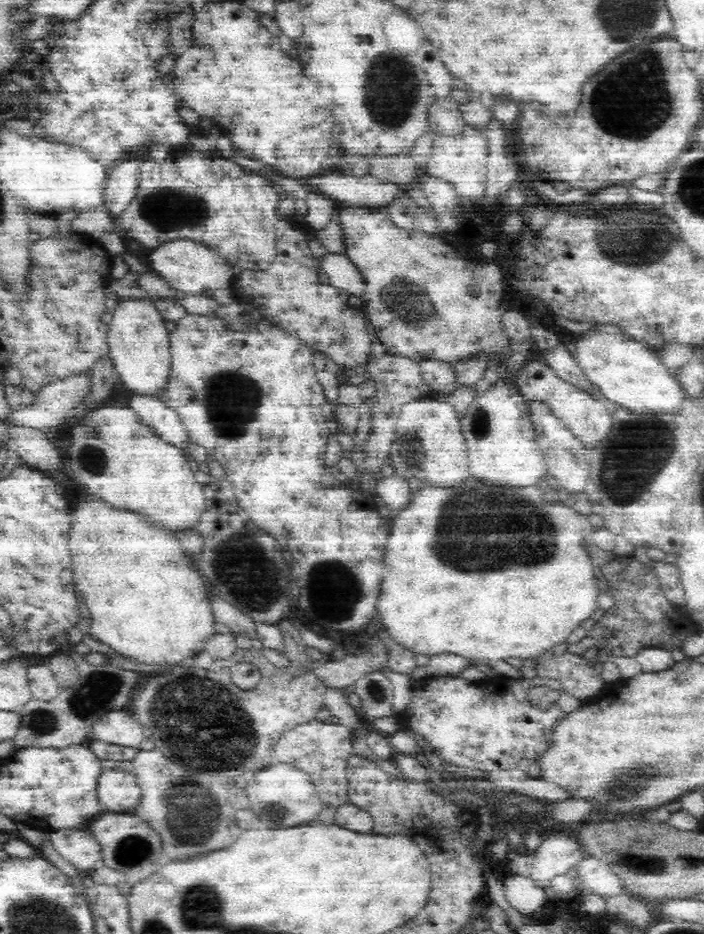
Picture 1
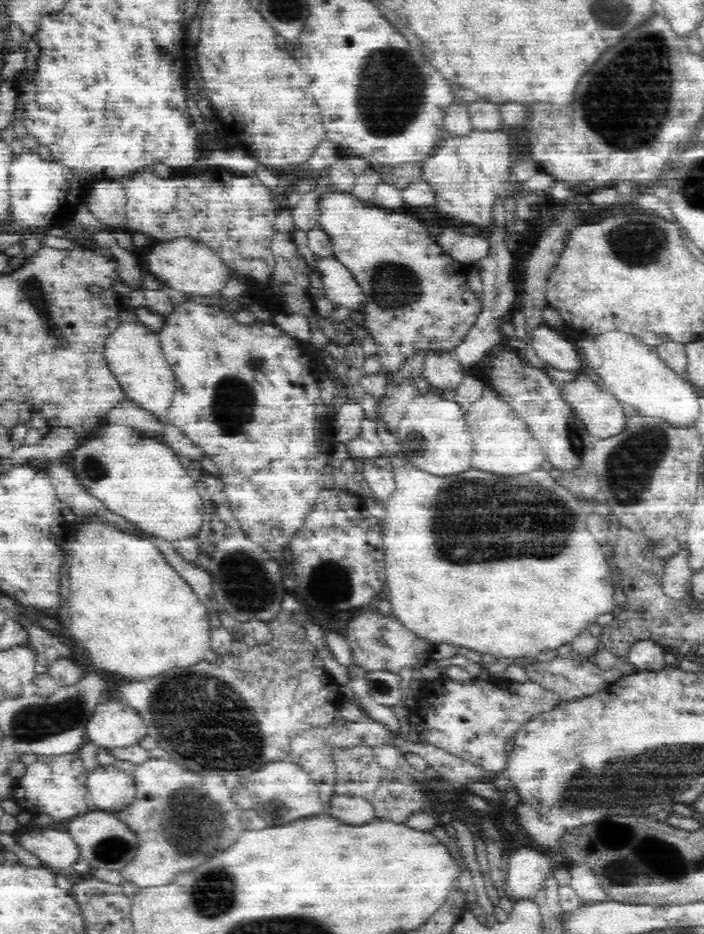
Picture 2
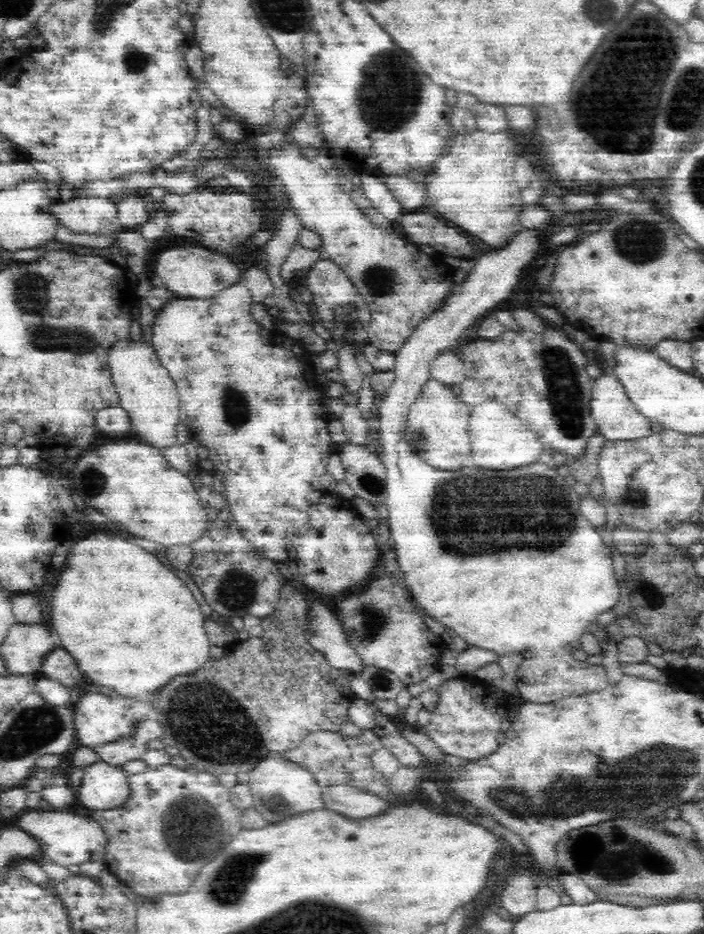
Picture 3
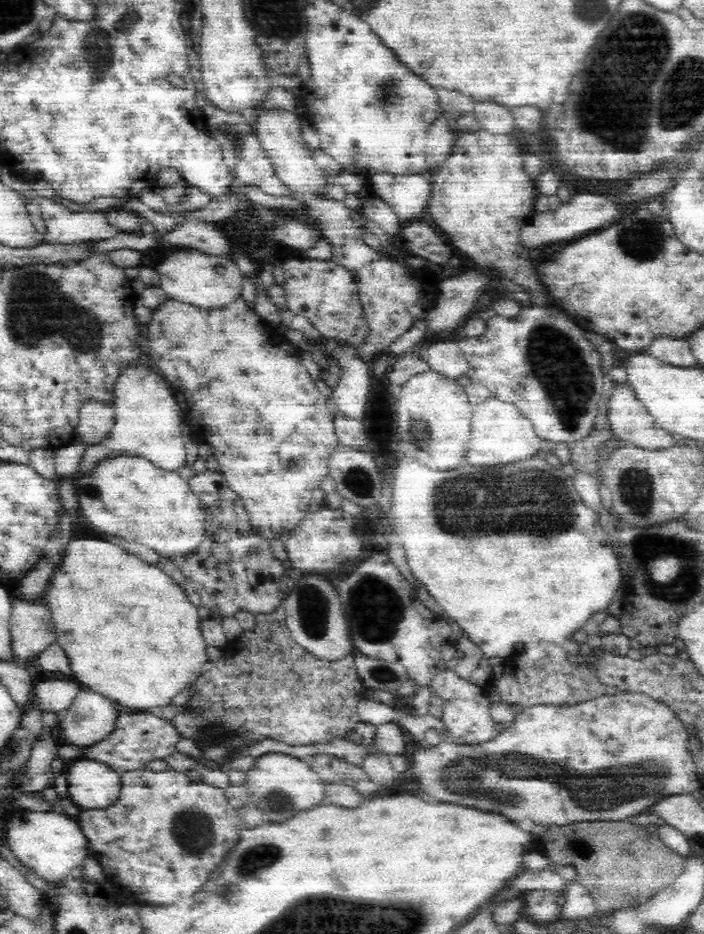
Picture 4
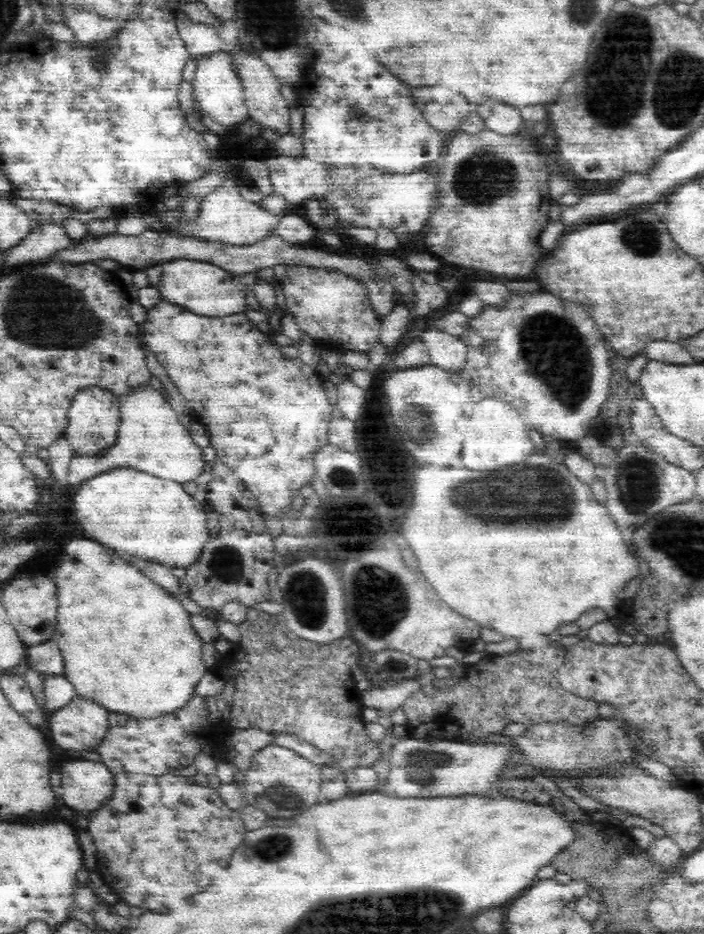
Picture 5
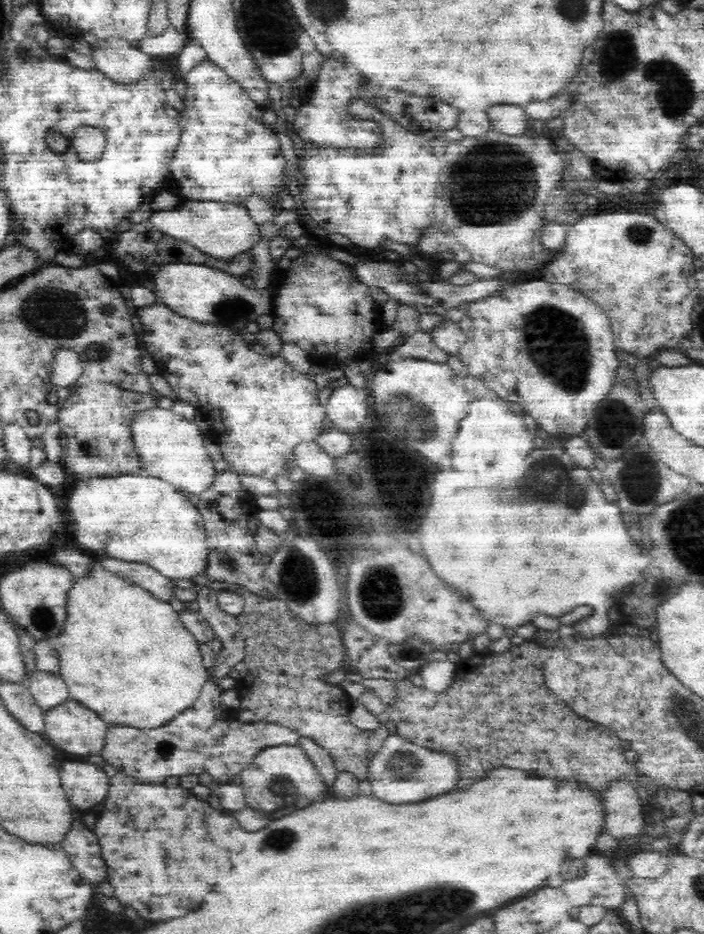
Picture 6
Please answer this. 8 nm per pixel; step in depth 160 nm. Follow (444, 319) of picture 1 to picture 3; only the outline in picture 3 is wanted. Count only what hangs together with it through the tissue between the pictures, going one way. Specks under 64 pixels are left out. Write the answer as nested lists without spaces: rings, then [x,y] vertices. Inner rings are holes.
[[[281,139],[278,145],[282,146],[266,151],[268,167],[285,186],[285,195],[296,207],[304,226],[320,234],[325,248],[323,254],[344,269],[367,300],[371,312],[364,324],[367,341],[396,356],[428,318],[447,310],[458,287],[454,282],[458,267],[450,266],[439,254],[430,255],[420,250],[398,220],[389,219],[388,226],[382,226],[366,218],[352,197],[340,188],[337,176],[325,172],[315,159],[306,159],[296,142]]]

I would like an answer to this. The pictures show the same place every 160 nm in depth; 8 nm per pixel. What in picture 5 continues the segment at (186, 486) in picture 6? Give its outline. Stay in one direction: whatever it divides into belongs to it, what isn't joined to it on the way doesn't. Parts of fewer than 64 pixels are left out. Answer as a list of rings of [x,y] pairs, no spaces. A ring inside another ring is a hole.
[[[148,382],[132,385],[117,401],[119,420],[112,444],[96,452],[75,452],[61,486],[74,488],[99,472],[120,465],[139,468],[144,472],[151,472],[154,476],[178,482],[194,480],[203,471],[206,462],[203,459],[203,451],[192,441],[190,434],[178,421],[178,413],[170,404],[167,395],[150,386]]]

